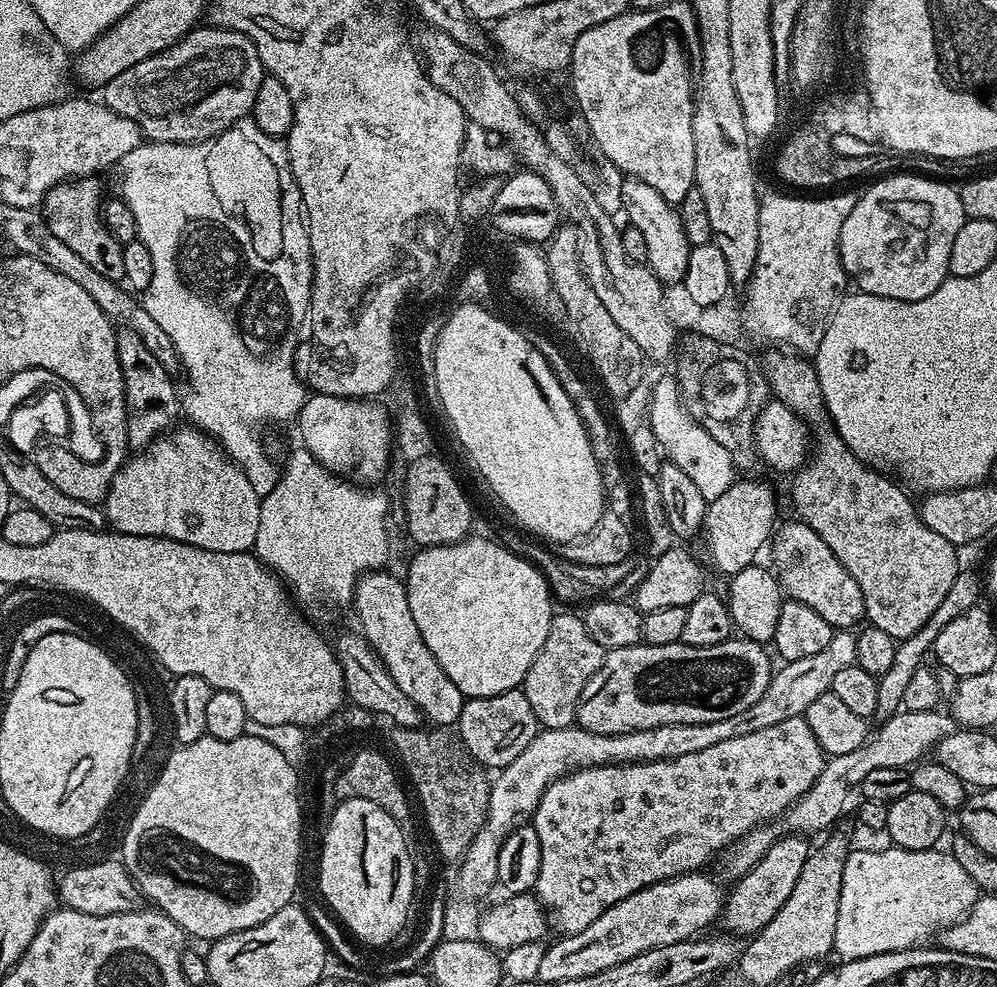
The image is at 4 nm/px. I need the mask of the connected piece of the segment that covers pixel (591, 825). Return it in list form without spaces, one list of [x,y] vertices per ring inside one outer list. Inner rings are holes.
[[[795,716],[786,718],[786,722],[778,722],[777,725],[769,726],[764,730],[739,735],[738,738],[729,738],[726,742],[715,743],[714,746],[707,747],[706,750],[685,754],[678,758],[646,761],[639,764],[596,765],[593,768],[578,769],[549,785],[542,794],[536,813],[530,821],[533,830],[538,834],[538,842],[542,846],[542,866],[538,870],[534,895],[550,913],[550,924],[553,929],[561,928],[559,930],[561,933],[570,936],[578,934],[582,930],[586,930],[586,926],[590,926],[590,922],[594,922],[594,918],[598,918],[606,910],[610,910],[610,906],[622,902],[622,898],[630,898],[630,894],[651,884],[670,880],[673,876],[683,876],[689,872],[703,869],[705,867],[703,864],[711,856],[719,857],[721,853],[731,848],[738,838],[742,838],[750,830],[781,816],[794,801],[802,798],[802,794],[806,794],[810,790],[810,786],[814,786],[814,782],[822,774],[825,763],[826,753],[814,738],[814,730],[810,730],[810,726],[805,722],[803,716]]]

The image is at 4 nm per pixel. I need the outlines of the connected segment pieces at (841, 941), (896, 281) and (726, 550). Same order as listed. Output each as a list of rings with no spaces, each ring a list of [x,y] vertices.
[[[887,846],[881,852],[871,852],[864,848],[861,852],[849,851],[846,866],[842,870],[842,898],[838,902],[838,926],[834,926],[832,947],[841,961],[861,960],[867,956],[877,956],[887,952],[902,952],[905,948],[915,948],[928,935],[954,926],[965,920],[968,911],[978,899],[978,889],[974,878],[962,870],[962,865],[953,858],[951,851],[927,848],[926,850],[906,850]]]
[[[888,176],[870,185],[864,193],[861,191],[854,210],[850,210],[850,218],[842,222],[840,262],[849,281],[869,296],[902,302],[930,298],[930,294],[934,294],[950,275],[950,249],[965,219],[960,194],[955,187],[951,188],[940,180],[927,180],[924,176]]]
[[[737,478],[718,498],[714,498],[707,505],[704,512],[704,548],[708,551],[708,560],[720,572],[725,572],[725,577],[730,578],[738,570],[746,570],[746,566],[757,563],[760,551],[765,551],[766,545],[774,535],[777,527],[776,520],[776,496],[772,493],[772,488],[768,484],[763,484],[760,480],[743,480]]]

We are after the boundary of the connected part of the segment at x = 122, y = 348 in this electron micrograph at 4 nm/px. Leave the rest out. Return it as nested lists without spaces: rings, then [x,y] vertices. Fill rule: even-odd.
[[[124,326],[117,331],[116,345],[128,411],[128,448],[144,450],[157,436],[163,436],[173,427],[176,412],[178,416],[178,388],[176,392],[172,385],[173,373],[154,358],[143,339],[131,328]]]

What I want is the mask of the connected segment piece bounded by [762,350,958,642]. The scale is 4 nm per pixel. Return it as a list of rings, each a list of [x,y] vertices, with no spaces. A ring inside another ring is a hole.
[[[768,350],[762,359],[762,371],[764,377],[768,380],[769,393],[775,399],[781,400],[783,404],[788,406],[790,410],[794,410],[794,414],[798,414],[804,419],[809,429],[815,430],[810,440],[810,455],[803,468],[799,469],[791,477],[792,480],[792,504],[796,507],[796,512],[803,523],[810,526],[810,530],[814,530],[814,534],[818,534],[818,538],[822,538],[822,542],[826,542],[826,546],[830,546],[830,550],[834,554],[834,558],[838,558],[838,562],[842,562],[842,566],[846,566],[846,570],[850,574],[850,578],[854,578],[854,582],[858,582],[858,590],[862,590],[862,602],[864,603],[864,614],[867,623],[871,627],[878,630],[886,630],[886,634],[890,634],[890,638],[894,638],[897,642],[910,638],[912,634],[917,634],[930,619],[930,614],[937,609],[949,593],[950,586],[954,585],[954,578],[958,574],[958,561],[955,558],[956,545],[946,542],[946,538],[942,538],[941,534],[936,534],[934,530],[930,530],[930,526],[926,526],[926,522],[918,515],[917,505],[912,505],[912,500],[895,484],[892,480],[887,480],[883,471],[877,470],[875,467],[869,466],[863,460],[852,453],[846,446],[846,442],[842,442],[842,438],[836,433],[832,427],[832,422],[828,414],[828,408],[824,405],[822,398],[822,386],[818,382],[818,374],[816,373],[815,363],[811,359],[803,358],[798,354],[789,354],[784,350]]]

